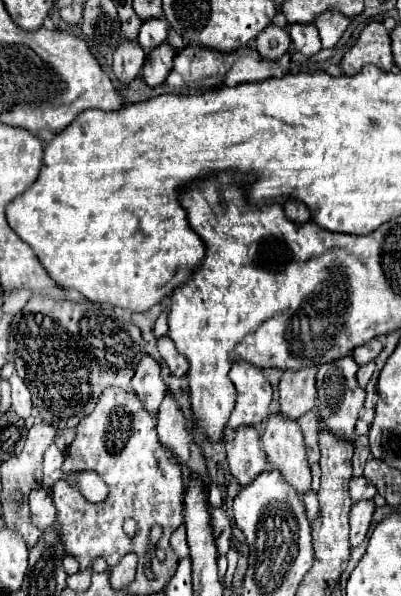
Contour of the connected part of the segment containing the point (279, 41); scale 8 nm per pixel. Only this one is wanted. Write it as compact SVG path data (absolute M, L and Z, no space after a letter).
M268 25L258 37L256 37L256 51L264 59L280 59L290 47L290 35L288 29Z

